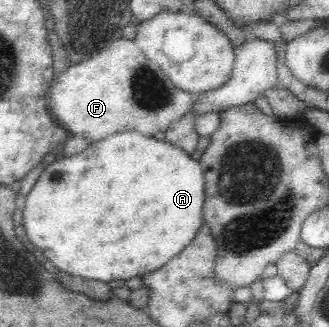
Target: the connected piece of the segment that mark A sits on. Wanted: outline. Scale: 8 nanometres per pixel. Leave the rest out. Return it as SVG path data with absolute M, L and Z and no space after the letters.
M118 132L90 144L84 152L44 165L26 197L22 223L26 238L58 270L105 283L152 272L175 258L203 226L204 169L178 146L164 140Z

